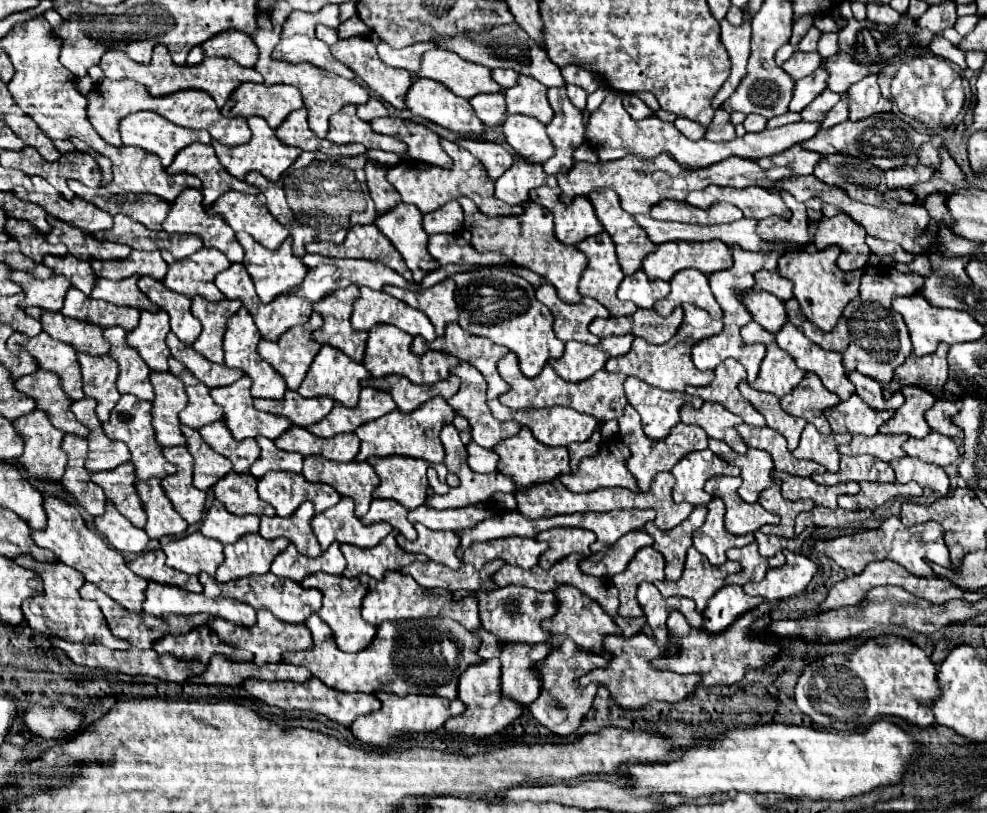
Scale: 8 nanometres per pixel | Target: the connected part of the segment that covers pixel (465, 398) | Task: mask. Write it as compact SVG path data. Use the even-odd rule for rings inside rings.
M460 362L460 364L452 370L452 374L456 374L456 376L462 380L462 384L460 384L460 390L454 394L454 398L448 400L448 404L450 404L458 414L462 414L462 416L468 420L470 430L472 430L472 440L474 440L476 444L480 444L482 448L492 448L492 446L496 446L500 440L514 436L514 434L522 428L522 426L518 426L518 422L498 422L498 420L490 414L488 404L486 404L486 380L482 378L482 374L478 374L478 370L474 370L474 366L470 366L468 362Z

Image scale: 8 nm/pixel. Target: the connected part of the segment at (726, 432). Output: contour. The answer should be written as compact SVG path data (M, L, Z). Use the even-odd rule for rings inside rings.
M704 402L702 408L694 408L692 404L686 404L682 406L680 416L682 416L682 422L686 424L702 426L710 438L724 440L734 452L744 454L748 450L748 446L736 432L736 426L742 424L742 418L726 410L722 404Z

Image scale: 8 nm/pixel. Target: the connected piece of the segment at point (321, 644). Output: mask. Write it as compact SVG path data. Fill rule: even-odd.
M312 614L306 622L312 632L314 646L302 652L284 654L284 662L304 666L322 680L326 686L344 690L344 692L396 692L396 694L432 694L440 698L454 700L456 684L466 666L480 662L474 650L480 644L480 638L458 622L450 618L422 618L422 620L402 620L402 622L384 622L382 638L380 634L372 640L372 644L356 654L348 654L338 650L330 626L320 620L318 614ZM450 640L456 646L456 660L448 662L442 652L442 642Z

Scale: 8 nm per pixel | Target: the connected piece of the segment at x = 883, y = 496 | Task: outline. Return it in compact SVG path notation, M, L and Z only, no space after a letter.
M860 482L860 492L854 496L840 496L838 506L844 510L874 510L896 496L902 496L902 498L922 496L922 486L916 482L910 482L910 484Z

